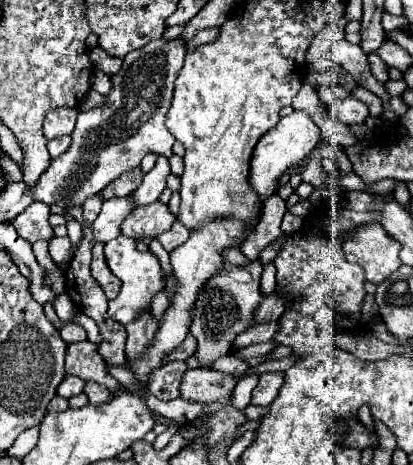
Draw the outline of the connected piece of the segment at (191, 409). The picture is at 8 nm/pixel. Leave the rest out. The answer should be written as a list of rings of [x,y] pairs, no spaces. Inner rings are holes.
[[[144,390],[144,400],[148,402],[150,410],[162,414],[164,418],[170,418],[170,420],[176,420],[178,424],[190,424],[192,420],[196,420],[204,408],[204,404],[198,404],[198,402],[188,402],[188,400],[182,400],[182,398],[176,398],[176,400],[170,400],[170,402],[164,402],[164,400],[158,400],[154,398],[148,390]]]

